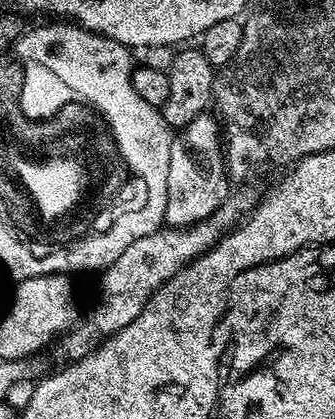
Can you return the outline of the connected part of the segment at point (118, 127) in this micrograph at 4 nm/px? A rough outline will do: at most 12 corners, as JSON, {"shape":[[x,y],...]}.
{"shape":[[70,22],[18,37],[94,100],[147,201],[73,241],[57,267],[98,274],[163,227],[176,136],[130,81],[125,44]]}

